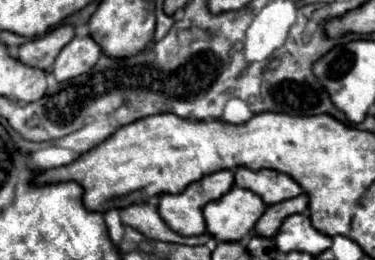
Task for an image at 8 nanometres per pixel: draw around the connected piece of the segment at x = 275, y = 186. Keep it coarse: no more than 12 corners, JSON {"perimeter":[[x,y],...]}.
{"perimeter":[[234,170],[236,186],[278,204],[302,194],[276,170]]}

